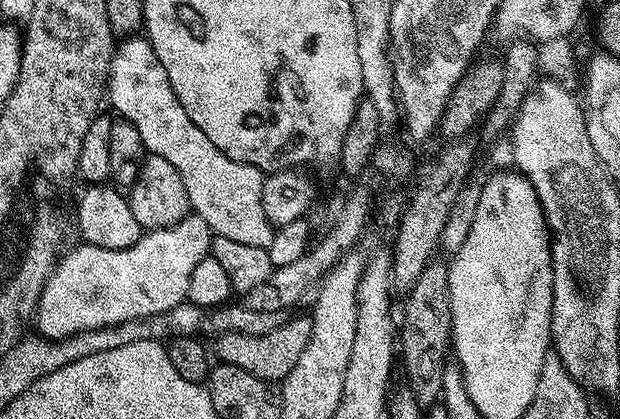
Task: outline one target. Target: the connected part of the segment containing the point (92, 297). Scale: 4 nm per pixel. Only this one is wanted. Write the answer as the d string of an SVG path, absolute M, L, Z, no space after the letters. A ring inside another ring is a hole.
M190 214L169 228L156 232L145 231L134 246L122 250L106 250L93 244L81 243L73 252L65 251L52 269L52 275L44 283L40 303L36 305L34 328L41 336L63 339L76 332L91 328L105 328L126 320L141 320L154 314L162 314L186 300L186 264L184 268L184 232L208 232L208 224L202 217Z

